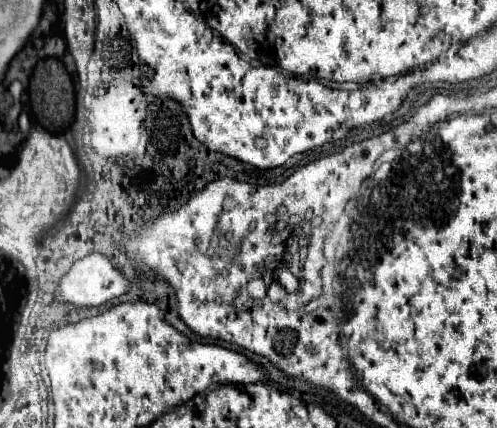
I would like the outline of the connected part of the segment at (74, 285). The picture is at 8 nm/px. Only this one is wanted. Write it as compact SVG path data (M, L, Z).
M90 252L88 256L84 256L82 260L78 260L70 272L60 280L58 286L58 300L62 302L70 302L76 306L100 306L112 298L118 298L122 294L126 294L130 290L130 282L128 278L122 274L122 270L118 270L110 258L106 258L100 252Z

